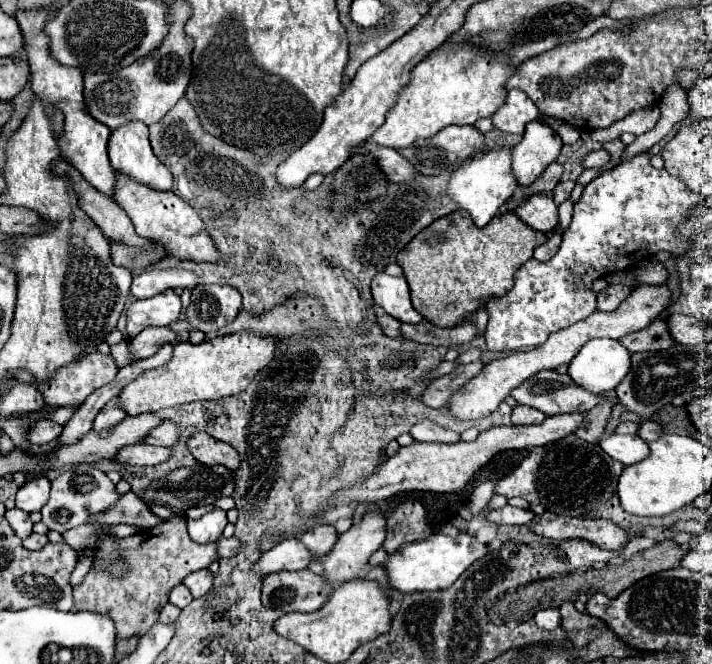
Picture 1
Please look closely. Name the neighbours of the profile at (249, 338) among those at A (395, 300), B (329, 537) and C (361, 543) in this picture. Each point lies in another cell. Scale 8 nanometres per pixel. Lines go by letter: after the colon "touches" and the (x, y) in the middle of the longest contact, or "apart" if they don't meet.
A: apart
B: apart
C: apart

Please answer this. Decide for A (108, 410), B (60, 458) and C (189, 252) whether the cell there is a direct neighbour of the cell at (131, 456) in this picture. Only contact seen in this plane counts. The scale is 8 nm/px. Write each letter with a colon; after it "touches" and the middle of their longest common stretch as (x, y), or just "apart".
A: apart
B: touches (126, 446)
C: apart

